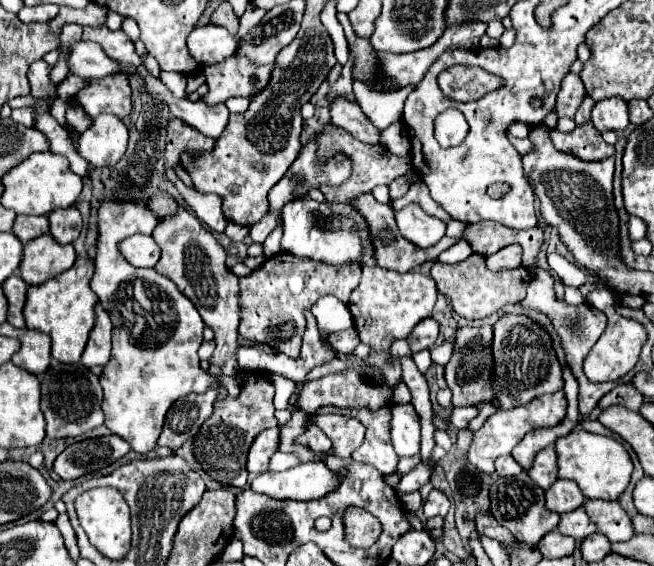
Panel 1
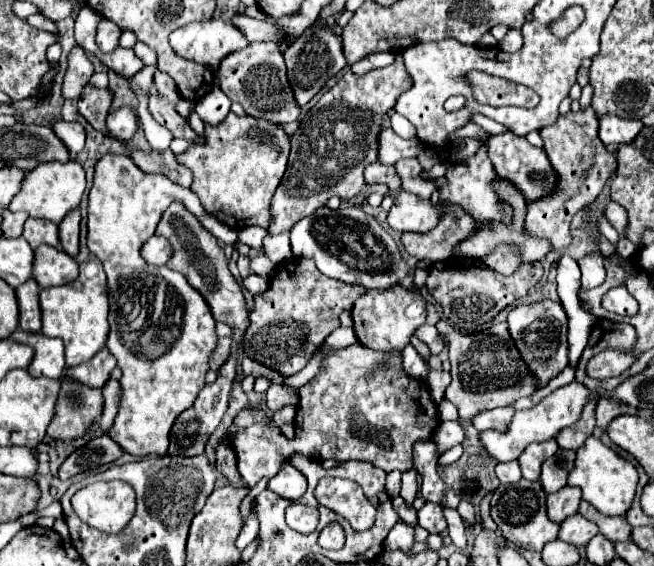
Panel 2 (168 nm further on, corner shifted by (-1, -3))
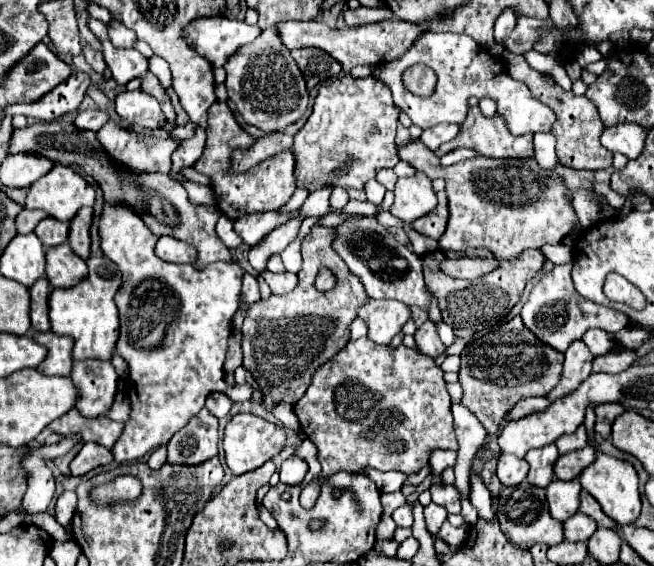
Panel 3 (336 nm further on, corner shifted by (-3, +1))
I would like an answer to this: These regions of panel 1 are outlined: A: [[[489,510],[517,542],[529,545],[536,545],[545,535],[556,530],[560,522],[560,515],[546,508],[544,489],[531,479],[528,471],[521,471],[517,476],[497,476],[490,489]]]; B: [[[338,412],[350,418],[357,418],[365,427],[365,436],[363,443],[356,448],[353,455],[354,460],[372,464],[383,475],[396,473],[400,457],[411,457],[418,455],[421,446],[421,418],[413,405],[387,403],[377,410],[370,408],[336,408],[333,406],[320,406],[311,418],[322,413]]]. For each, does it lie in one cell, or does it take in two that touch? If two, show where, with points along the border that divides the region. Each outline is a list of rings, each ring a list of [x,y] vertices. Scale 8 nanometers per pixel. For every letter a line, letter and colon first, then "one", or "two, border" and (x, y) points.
A: one
B: two, border (391, 403), (390, 441), (399, 457)

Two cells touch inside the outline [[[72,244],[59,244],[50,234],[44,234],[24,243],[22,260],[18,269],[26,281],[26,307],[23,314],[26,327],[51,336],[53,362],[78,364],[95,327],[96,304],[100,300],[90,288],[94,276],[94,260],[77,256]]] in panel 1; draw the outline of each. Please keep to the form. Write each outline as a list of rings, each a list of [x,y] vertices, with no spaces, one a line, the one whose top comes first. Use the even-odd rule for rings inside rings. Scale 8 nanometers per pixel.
[[[50,234],[24,243],[18,269],[27,285],[39,285],[67,271],[76,261],[77,251],[72,244],[59,244]]]
[[[77,256],[67,271],[39,285],[28,285],[26,307],[23,314],[26,327],[51,336],[53,362],[78,364],[90,340],[90,332],[95,327],[96,304],[100,300],[90,288],[94,276],[94,260],[87,256]]]

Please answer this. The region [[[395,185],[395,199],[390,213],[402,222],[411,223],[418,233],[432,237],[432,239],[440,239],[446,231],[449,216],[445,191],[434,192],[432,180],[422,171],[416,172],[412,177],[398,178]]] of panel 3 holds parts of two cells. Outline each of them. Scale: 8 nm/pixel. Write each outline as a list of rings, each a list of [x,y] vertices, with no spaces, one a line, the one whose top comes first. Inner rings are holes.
[[[422,171],[412,177],[398,178],[395,185],[395,199],[390,213],[402,222],[413,223],[436,208],[437,196],[432,180]]]
[[[439,191],[439,193],[436,193],[436,196],[436,208],[430,211],[430,214],[424,215],[411,223],[418,233],[432,237],[432,239],[440,239],[444,234],[449,216],[448,200],[445,191]]]

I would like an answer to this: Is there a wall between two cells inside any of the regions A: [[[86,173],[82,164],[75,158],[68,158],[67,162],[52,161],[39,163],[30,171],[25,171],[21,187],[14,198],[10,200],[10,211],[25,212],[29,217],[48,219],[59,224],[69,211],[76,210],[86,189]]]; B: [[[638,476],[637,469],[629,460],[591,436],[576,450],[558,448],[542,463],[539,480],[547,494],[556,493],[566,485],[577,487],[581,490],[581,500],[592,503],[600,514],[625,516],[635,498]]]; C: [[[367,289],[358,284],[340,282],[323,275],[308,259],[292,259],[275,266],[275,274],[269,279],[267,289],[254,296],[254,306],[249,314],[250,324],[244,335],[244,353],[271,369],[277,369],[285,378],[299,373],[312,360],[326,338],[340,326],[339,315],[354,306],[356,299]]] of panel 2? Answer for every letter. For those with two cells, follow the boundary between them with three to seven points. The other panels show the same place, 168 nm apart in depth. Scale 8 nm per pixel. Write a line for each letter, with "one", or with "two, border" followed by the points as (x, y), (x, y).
A: one
B: two, border (575, 450), (572, 468), (566, 477), (567, 484)
C: one

